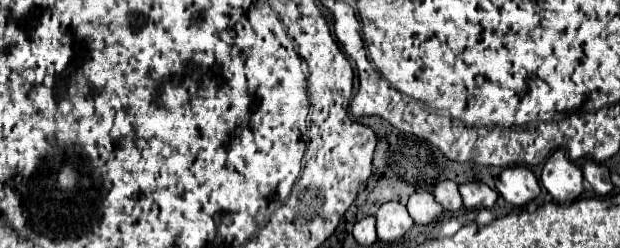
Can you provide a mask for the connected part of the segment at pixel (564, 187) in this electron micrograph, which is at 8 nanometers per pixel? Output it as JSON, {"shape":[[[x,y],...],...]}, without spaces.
{"shape":[[[563,149],[547,159],[541,183],[555,201],[575,201],[583,193],[583,173],[575,163],[571,163],[571,159],[567,159]]]}

